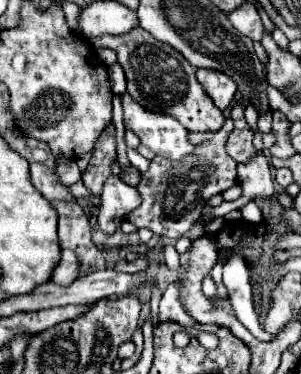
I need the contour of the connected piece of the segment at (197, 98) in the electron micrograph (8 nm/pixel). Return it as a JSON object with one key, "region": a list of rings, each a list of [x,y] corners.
{"region":[[[136,27],[128,35],[102,35],[96,39],[96,49],[106,47],[116,51],[116,61],[126,73],[128,93],[148,111],[162,111],[172,115],[192,133],[208,133],[220,131],[224,125],[224,113],[204,95],[200,83],[196,83],[196,69],[172,47],[156,41],[148,31]]]}

